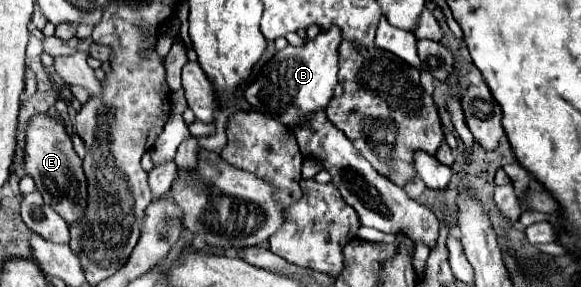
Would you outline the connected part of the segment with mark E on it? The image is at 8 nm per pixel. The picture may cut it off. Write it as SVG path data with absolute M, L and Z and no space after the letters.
M35 114L25 130L25 164L23 170L31 176L41 192L43 200L69 224L83 216L87 206L87 182L81 166L81 158L75 154L65 124L49 114Z

